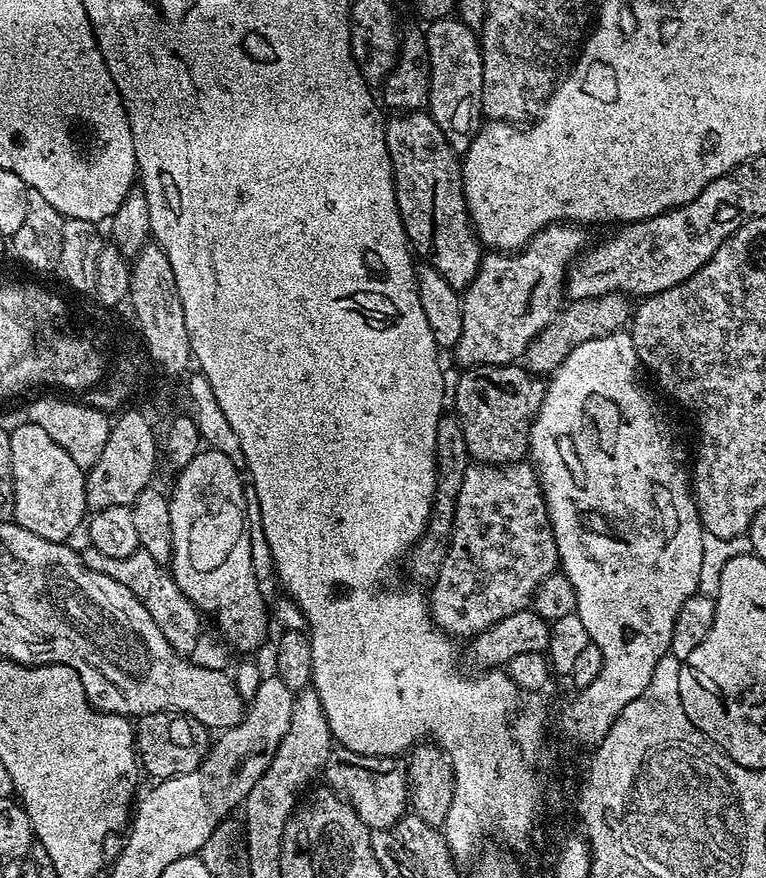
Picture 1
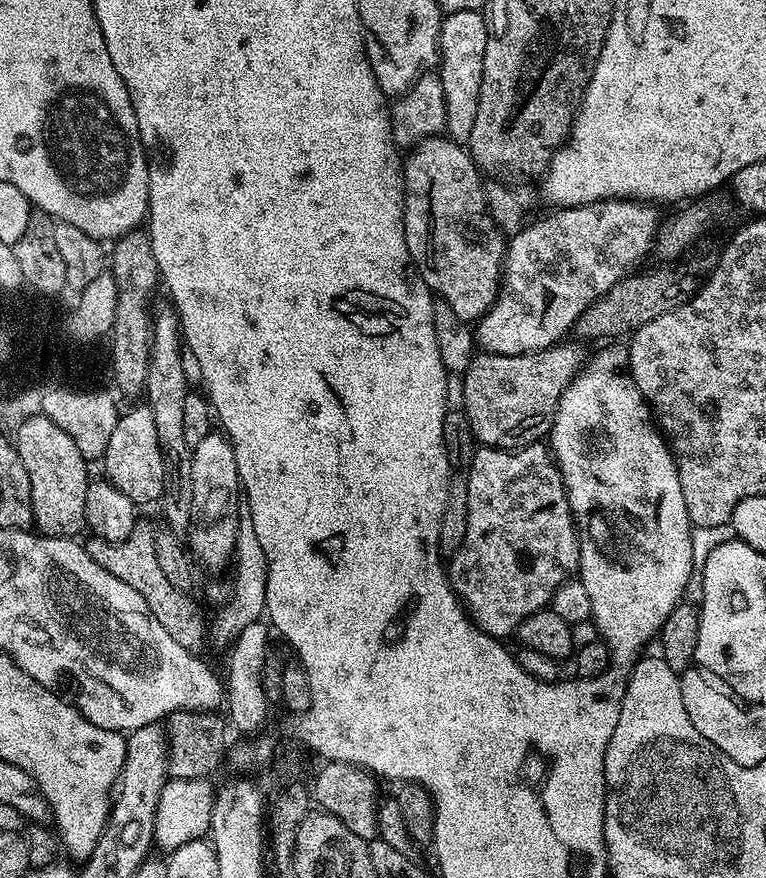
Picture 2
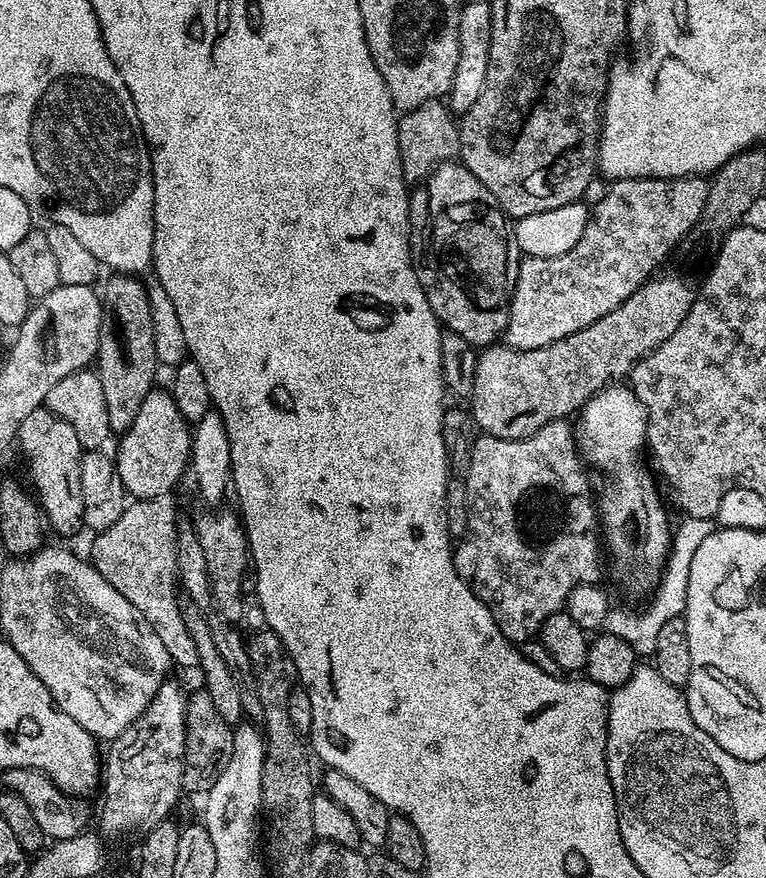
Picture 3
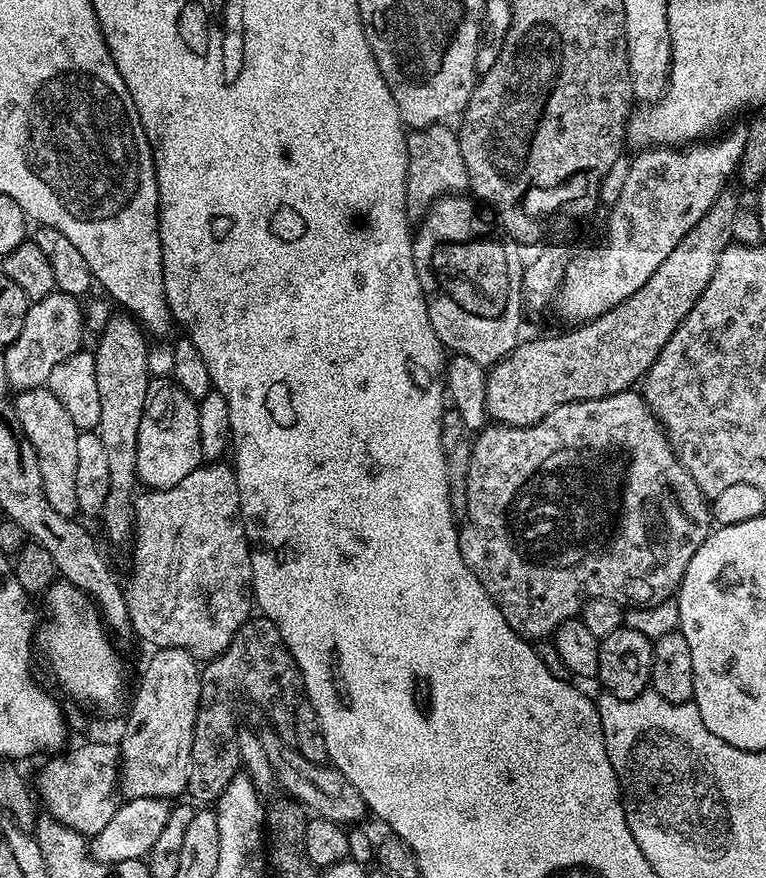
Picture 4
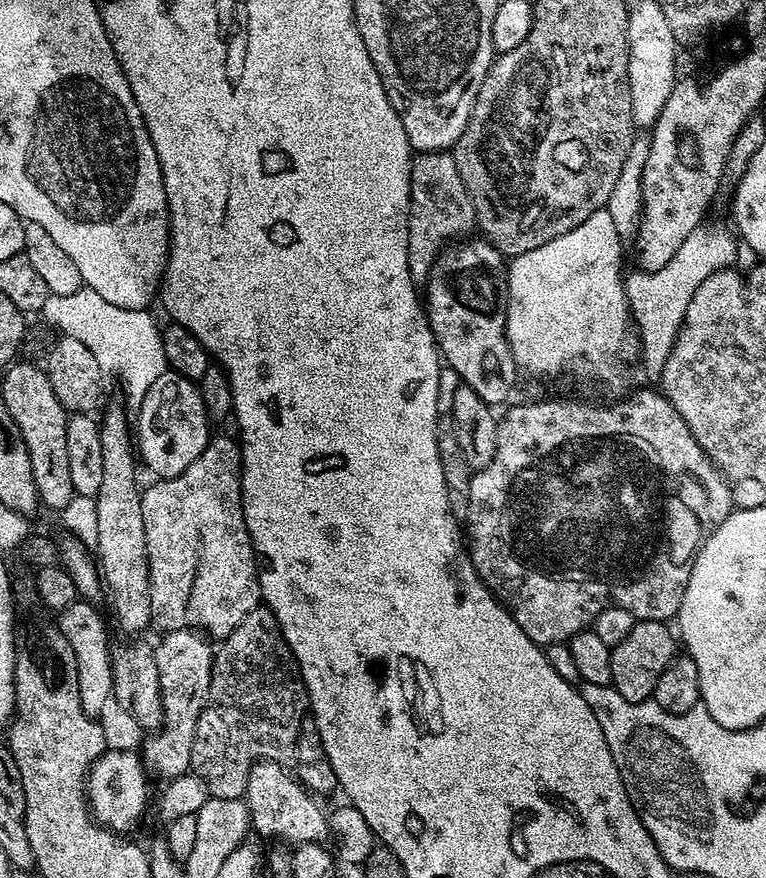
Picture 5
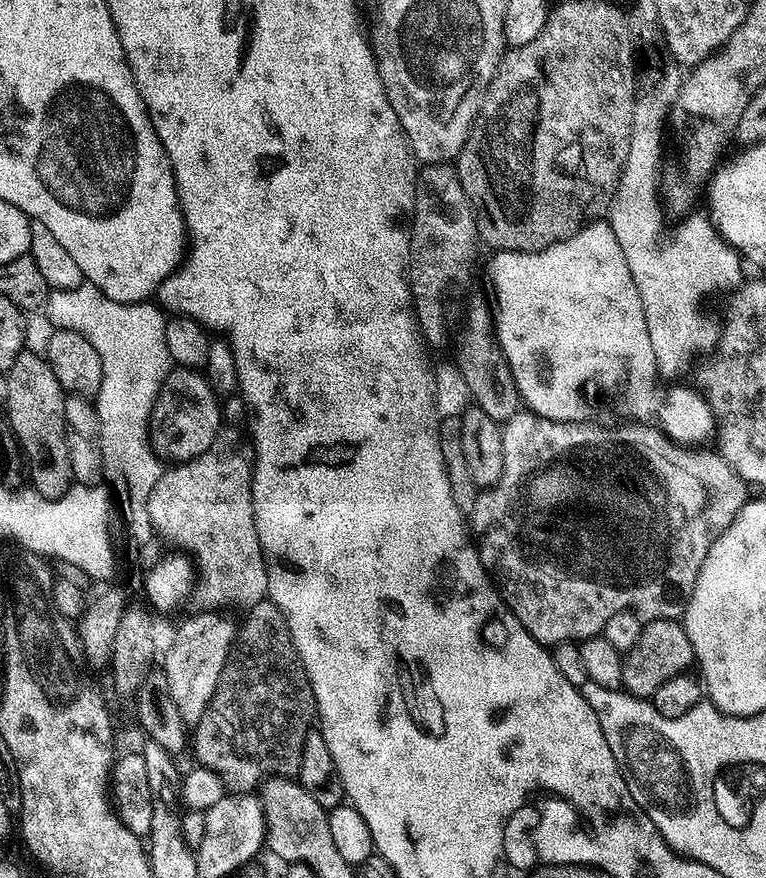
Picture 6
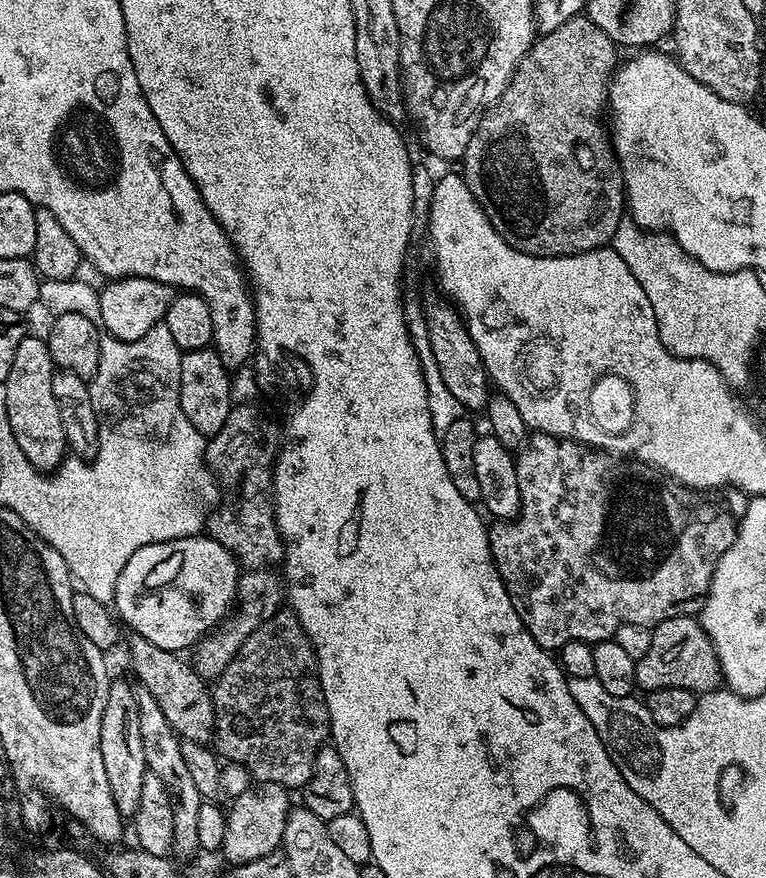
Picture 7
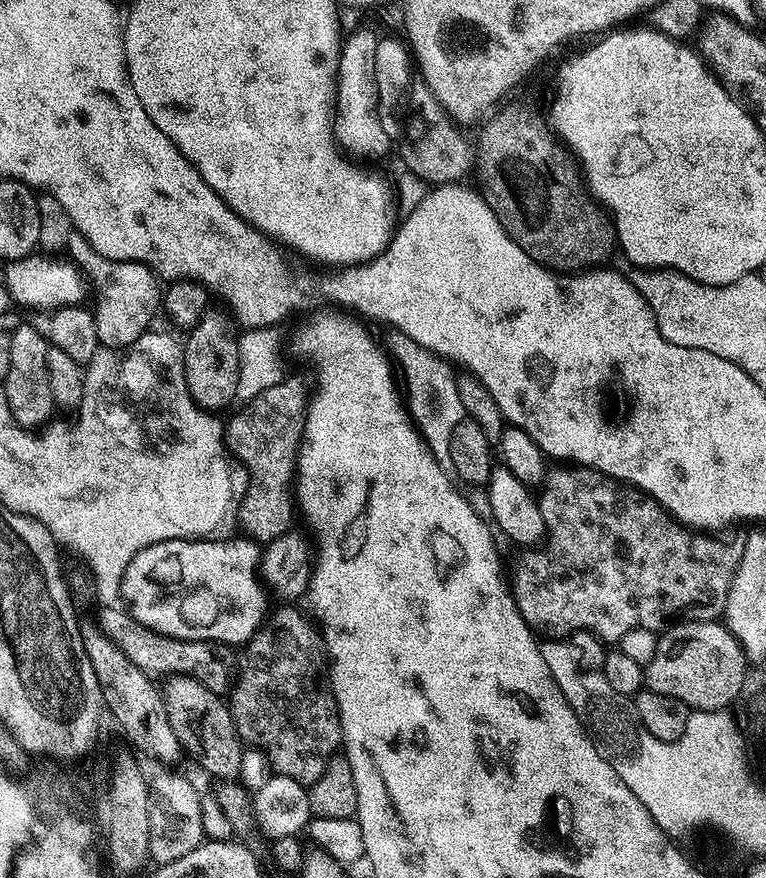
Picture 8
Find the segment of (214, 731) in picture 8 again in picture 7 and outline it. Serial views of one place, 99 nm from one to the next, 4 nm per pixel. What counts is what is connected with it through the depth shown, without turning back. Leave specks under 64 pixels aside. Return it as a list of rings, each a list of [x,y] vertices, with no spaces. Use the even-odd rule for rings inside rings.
[[[134,631],[127,633],[126,644],[127,640],[128,656],[132,659],[132,668],[136,671],[137,678],[140,679],[139,687],[154,694],[154,702],[162,706],[166,722],[170,722],[180,740],[208,744],[213,739],[216,728],[216,708],[212,704],[213,693],[209,685],[183,655],[162,650],[162,646],[154,646],[154,642]]]

